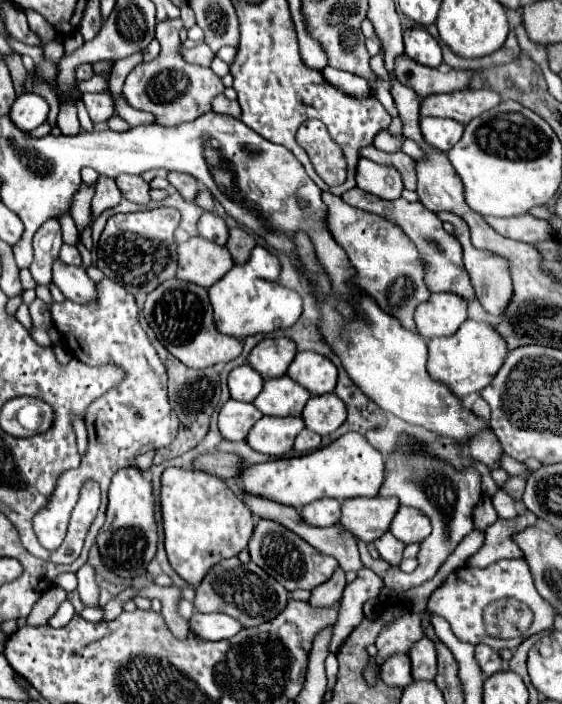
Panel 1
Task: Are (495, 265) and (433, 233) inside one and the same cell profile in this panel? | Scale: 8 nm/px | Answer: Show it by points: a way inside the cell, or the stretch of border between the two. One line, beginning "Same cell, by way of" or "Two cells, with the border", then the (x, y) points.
Two cells, with the border (456, 237), (457, 240), (462, 244), (463, 262), (466, 271), (470, 276), (472, 287), (475, 291), (475, 299)

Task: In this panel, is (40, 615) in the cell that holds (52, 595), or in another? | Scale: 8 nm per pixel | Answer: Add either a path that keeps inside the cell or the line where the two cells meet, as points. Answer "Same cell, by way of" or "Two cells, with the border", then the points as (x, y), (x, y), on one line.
Same cell, by way of (44, 605)

